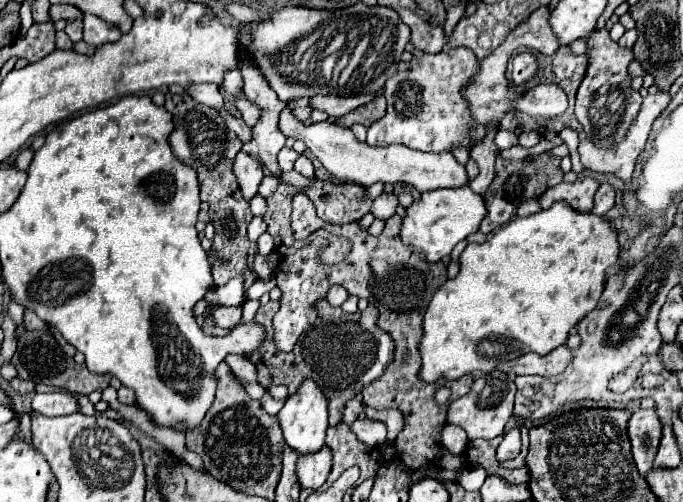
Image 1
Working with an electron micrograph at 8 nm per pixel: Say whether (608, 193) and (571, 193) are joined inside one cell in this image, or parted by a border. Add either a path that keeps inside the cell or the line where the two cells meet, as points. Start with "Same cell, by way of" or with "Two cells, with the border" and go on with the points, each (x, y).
Two cells, with the border (591, 212), (594, 206), (595, 194), (597, 193), (597, 190), (599, 189), (600, 185)

